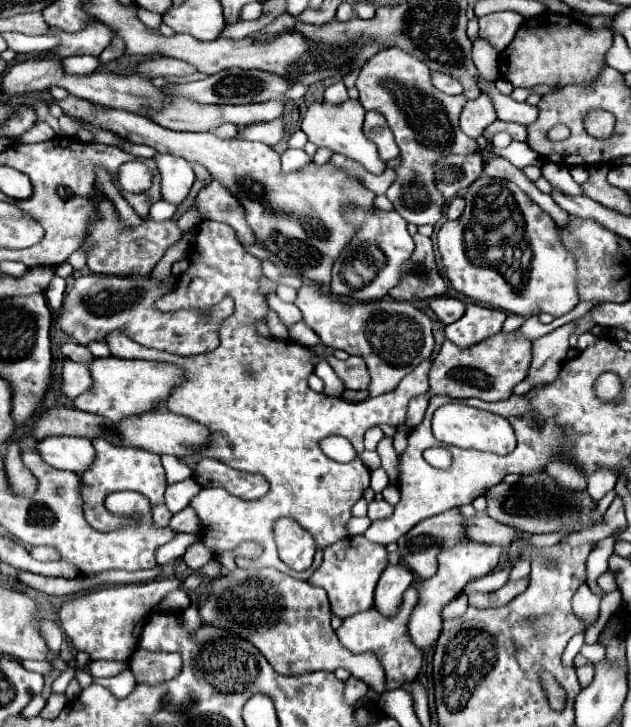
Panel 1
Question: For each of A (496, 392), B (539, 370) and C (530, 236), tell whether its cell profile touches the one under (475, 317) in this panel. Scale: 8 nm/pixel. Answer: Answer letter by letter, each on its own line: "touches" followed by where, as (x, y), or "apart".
A: touches (472, 344)
B: apart
C: touches (489, 306)

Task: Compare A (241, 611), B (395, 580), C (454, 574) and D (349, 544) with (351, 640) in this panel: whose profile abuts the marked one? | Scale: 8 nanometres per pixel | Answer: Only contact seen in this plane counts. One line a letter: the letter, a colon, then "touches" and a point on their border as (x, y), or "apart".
A: touches (361, 653)
B: touches (399, 605)
C: touches (409, 619)
D: touches (358, 612)

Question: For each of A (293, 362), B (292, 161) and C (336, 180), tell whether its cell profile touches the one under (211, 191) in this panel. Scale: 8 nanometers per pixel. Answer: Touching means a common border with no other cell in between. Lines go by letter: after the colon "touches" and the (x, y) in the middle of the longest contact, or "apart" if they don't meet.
A: touches (229, 226)
B: apart
C: touches (241, 206)

